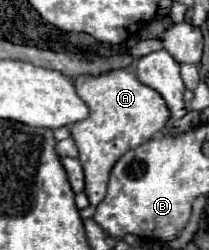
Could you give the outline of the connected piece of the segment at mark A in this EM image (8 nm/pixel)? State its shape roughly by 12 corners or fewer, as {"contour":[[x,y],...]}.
{"contour":[[127,68],[77,76],[89,118],[71,126],[97,206],[125,148],[167,122],[161,94]]}

